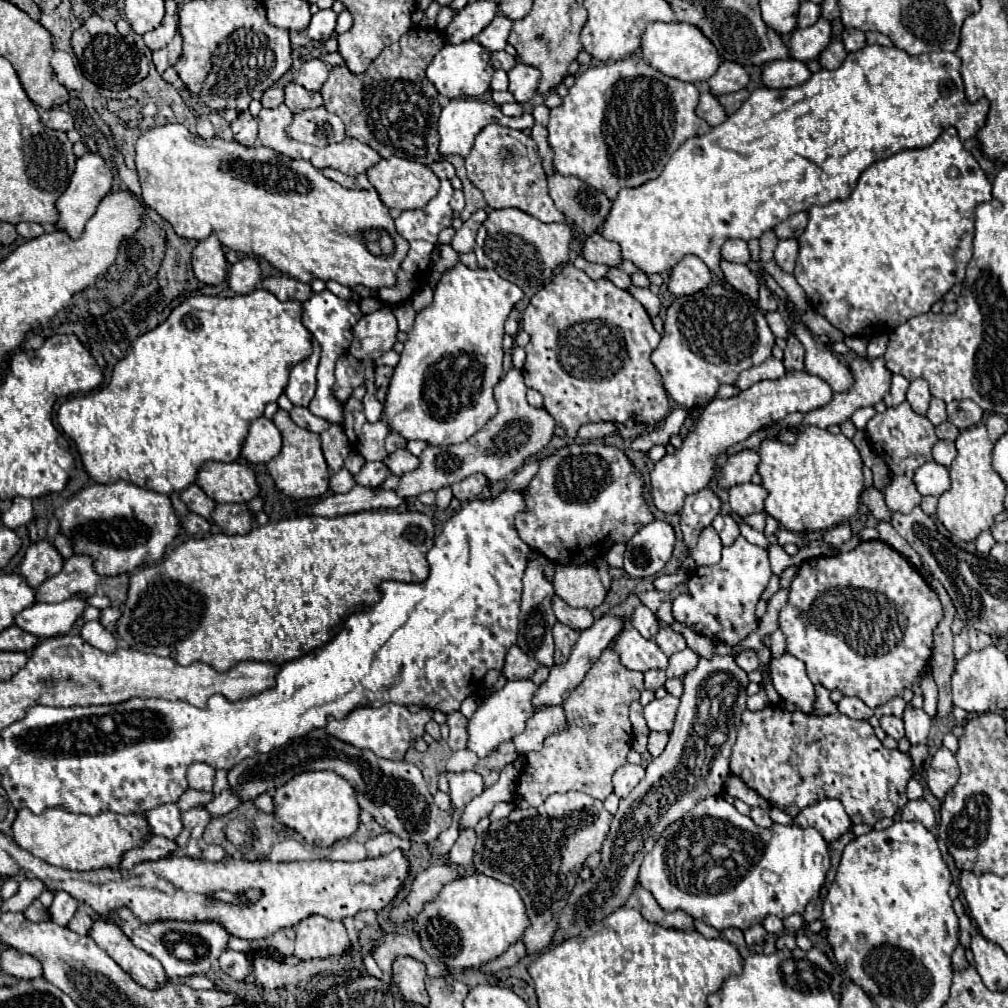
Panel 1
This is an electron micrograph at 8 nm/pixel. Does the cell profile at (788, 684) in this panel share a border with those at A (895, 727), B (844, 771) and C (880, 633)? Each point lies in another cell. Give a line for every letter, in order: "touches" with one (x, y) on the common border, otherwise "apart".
A: apart
B: touches (804, 711)
C: touches (803, 664)

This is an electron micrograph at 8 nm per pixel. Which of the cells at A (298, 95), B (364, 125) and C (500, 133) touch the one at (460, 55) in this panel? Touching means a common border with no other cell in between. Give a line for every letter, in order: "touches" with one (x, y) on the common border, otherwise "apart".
A: apart
B: touches (428, 64)
C: apart

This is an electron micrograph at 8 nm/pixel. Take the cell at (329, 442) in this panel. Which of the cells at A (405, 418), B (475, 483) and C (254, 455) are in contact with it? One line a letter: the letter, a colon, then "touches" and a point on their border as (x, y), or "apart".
A: apart
B: apart
C: apart

